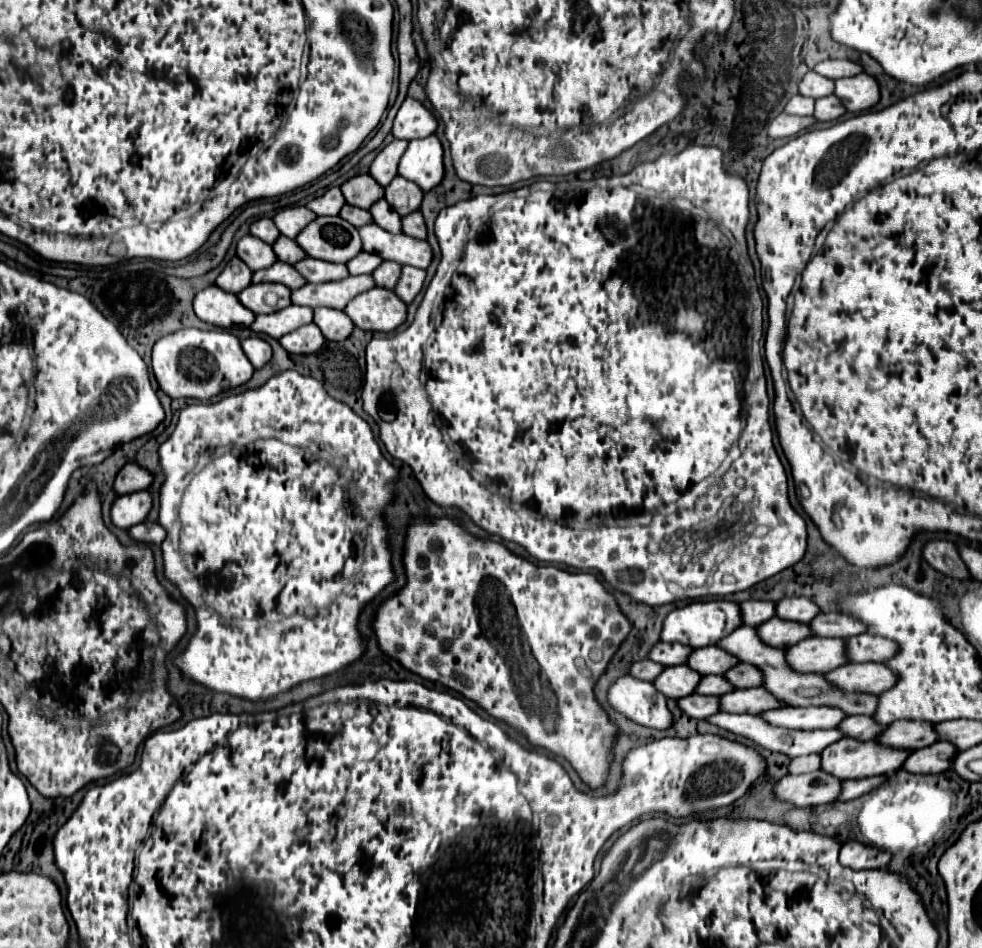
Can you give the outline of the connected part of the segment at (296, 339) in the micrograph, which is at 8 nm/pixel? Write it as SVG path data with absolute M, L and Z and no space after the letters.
M307 324L301 326L297 332L283 336L279 342L291 354L313 354L325 346L325 336L315 324Z

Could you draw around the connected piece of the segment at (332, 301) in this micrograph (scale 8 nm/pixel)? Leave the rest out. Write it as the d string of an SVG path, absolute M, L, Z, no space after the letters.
M349 276L339 282L325 282L325 284L305 284L299 290L291 292L293 304L309 306L309 308L335 308L343 310L347 306L347 300L359 296L361 292L367 292L369 288L375 288L371 276Z

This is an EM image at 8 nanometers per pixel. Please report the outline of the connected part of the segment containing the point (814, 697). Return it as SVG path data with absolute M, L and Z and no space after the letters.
M741 626L733 634L725 636L717 646L727 650L729 654L737 656L741 662L749 662L749 664L755 664L757 668L761 668L763 676L765 676L763 686L789 706L835 706L851 716L853 714L871 716L871 712L877 708L877 696L869 696L865 692L845 692L845 690L837 688L835 684L829 684L829 680L825 680L823 674L793 672L793 668L789 668L789 664L785 660L787 650L783 650L783 648L779 650L779 648L773 648L773 646L761 642L755 628Z

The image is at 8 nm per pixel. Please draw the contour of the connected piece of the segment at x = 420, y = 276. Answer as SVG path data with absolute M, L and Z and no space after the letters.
M403 266L403 272L401 272L401 278L395 286L395 294L405 302L405 304L411 304L415 300L415 296L421 292L423 288L423 282L425 282L425 270L421 268L413 268L413 266Z

